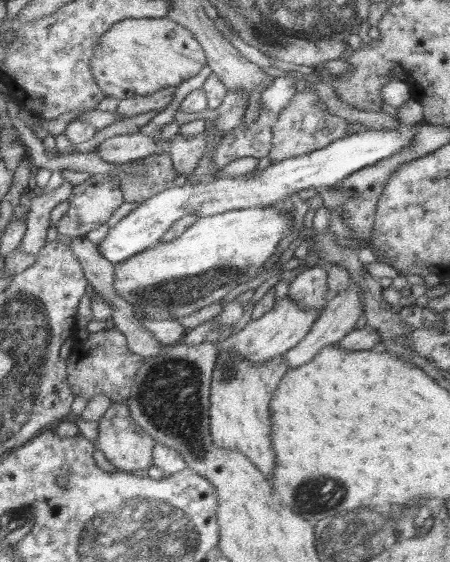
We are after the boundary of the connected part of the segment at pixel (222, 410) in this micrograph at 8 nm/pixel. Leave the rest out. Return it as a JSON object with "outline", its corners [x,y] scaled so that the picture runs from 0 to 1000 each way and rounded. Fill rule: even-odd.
{"outline":[[[482,607],[489,623],[484,648],[473,665],[469,687],[469,772],[473,785],[496,799],[529,799],[544,808],[591,847],[609,854],[613,840],[613,804],[604,790],[604,740],[609,703],[627,673],[642,662],[642,651],[631,635],[591,648],[556,648],[556,642],[533,637],[529,630],[507,630],[493,623],[496,607]]]}

